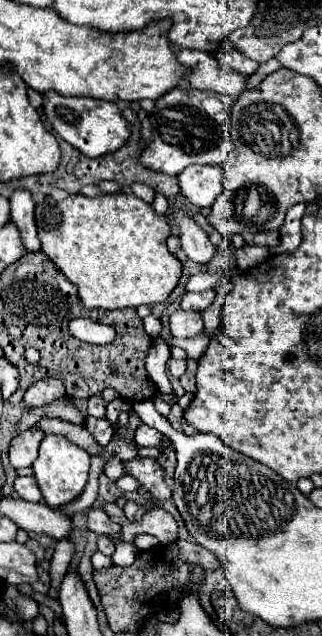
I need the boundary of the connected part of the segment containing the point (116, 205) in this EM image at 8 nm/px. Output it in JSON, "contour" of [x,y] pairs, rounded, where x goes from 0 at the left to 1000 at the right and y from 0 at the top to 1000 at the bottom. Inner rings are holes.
{"contour":[[[314,305],[314,308],[208,308],[177,318],[165,311],[140,311],[109,327],[109,352],[121,362],[127,393],[171,412],[171,418],[239,450],[239,462],[264,484],[425,484],[438,478],[488,478],[512,475],[531,456],[550,450],[562,437],[562,412],[519,393],[519,371],[531,368],[531,355],[519,343],[494,343],[475,327],[425,311],[419,305]]]}

